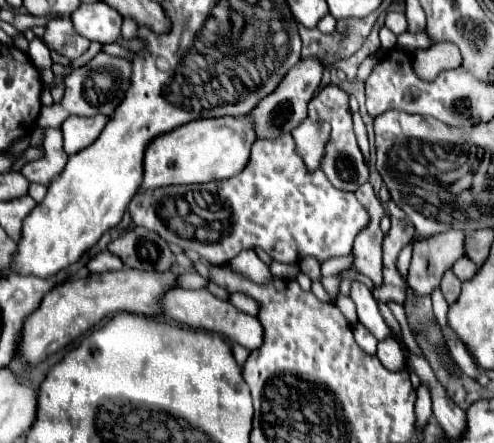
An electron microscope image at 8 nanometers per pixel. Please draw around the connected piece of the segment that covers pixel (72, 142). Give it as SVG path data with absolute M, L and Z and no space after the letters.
M95 115L95 117L69 117L63 123L63 149L67 155L73 155L87 145L91 145L101 129L105 127L109 117L105 115Z

